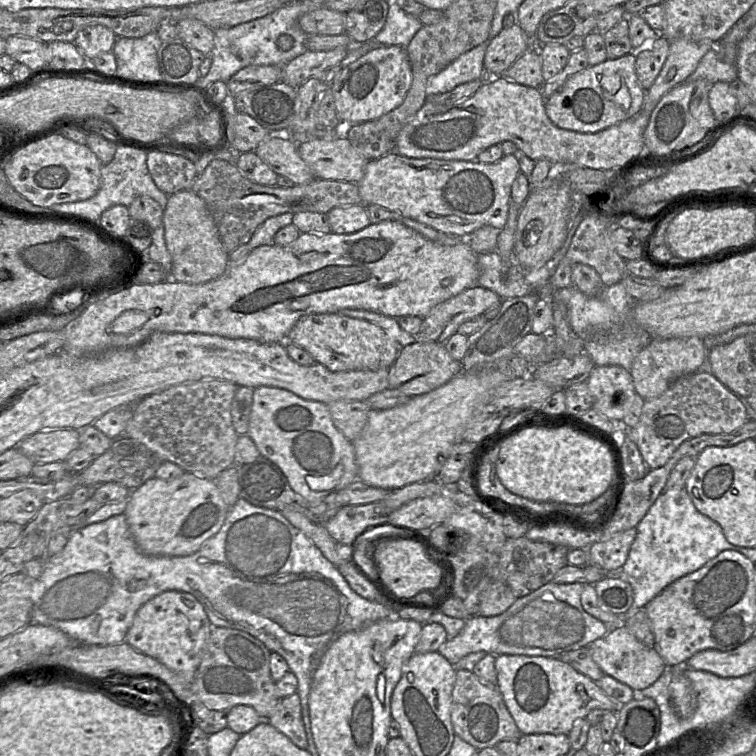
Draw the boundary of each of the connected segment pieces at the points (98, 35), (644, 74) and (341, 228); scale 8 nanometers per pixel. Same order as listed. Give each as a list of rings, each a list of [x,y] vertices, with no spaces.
[[[90,25],[78,32],[74,43],[86,59],[91,61],[101,53],[112,51],[117,38],[116,34],[106,26]]]
[[[659,36],[636,51],[635,71],[641,87],[647,91],[659,75],[670,49],[670,41]]]
[[[363,204],[336,207],[327,215],[331,232],[335,234],[353,234],[371,224],[366,206]]]

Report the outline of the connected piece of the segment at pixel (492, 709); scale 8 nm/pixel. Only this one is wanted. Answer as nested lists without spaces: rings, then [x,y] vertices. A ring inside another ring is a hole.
[[[456,670],[450,717],[454,733],[478,750],[494,747],[501,741],[518,742],[522,736],[505,705],[498,685],[482,683],[473,671]]]

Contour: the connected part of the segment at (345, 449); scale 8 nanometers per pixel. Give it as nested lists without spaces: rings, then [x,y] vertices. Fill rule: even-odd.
[[[259,386],[257,388],[254,388],[253,403],[250,413],[249,429],[248,429],[247,436],[252,439],[257,449],[259,450],[261,456],[266,457],[281,469],[293,491],[301,495],[311,505],[320,504],[321,501],[328,495],[342,490],[343,488],[347,487],[352,482],[358,479],[358,466],[356,463],[356,456],[355,456],[353,444],[350,440],[348,440],[344,436],[342,432],[340,432],[334,426],[330,412],[328,410],[328,406],[322,402],[306,400],[295,395],[292,392],[280,388],[267,387],[267,386]]]

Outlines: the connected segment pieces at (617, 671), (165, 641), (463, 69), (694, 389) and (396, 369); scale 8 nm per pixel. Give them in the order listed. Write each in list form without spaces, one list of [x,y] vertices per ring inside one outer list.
[[[626,626],[608,632],[585,647],[588,647],[593,660],[606,675],[628,685],[633,690],[649,687],[667,669],[658,652],[643,645]]]
[[[170,590],[154,596],[137,610],[125,641],[192,682],[209,635],[210,621],[202,604],[190,593]]]
[[[484,42],[470,51],[460,55],[444,70],[430,76],[426,83],[426,95],[443,94],[456,86],[483,77],[484,57],[488,42]]]
[[[703,370],[678,378],[660,396],[644,400],[637,426],[625,429],[625,434],[636,443],[649,469],[664,466],[684,441],[702,434],[729,434],[748,420],[738,396]]]
[[[415,342],[401,348],[395,362],[389,367],[388,389],[396,389],[409,397],[429,393],[462,371],[461,362],[455,360],[443,344]]]

